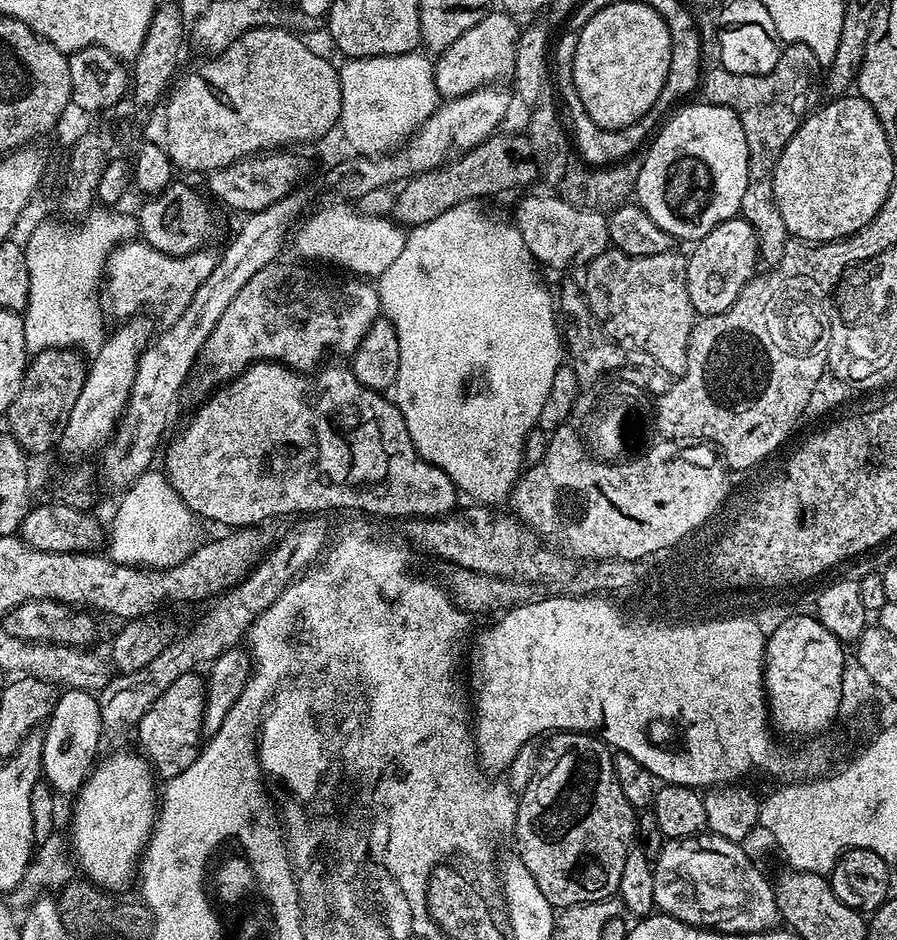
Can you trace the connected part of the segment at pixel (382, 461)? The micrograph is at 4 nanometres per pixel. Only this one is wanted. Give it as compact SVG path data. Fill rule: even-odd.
M259 360L241 372L234 380L227 381L217 387L212 396L188 421L184 429L166 444L168 453L164 456L163 471L168 481L174 486L176 493L184 499L186 505L201 521L213 520L216 524L225 524L225 529L250 528L272 522L275 516L292 516L297 514L328 514L331 508L349 508L352 512L365 512L368 516L400 516L399 518L431 518L447 516L457 507L458 489L446 473L429 460L420 457L420 451L410 438L410 430L406 430L406 422L397 406L385 393L370 390L370 386L362 386L358 378L354 378L351 367L344 364L328 364L317 367L311 372L295 372L275 360Z

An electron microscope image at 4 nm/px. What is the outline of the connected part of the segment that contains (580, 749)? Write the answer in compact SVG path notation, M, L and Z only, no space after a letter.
M557 732L549 735L544 742L544 746L542 745L539 749L539 760L533 772L532 781L526 786L526 790L518 796L516 826L514 829L517 848L515 848L515 851L526 866L526 870L530 870L530 874L534 874L534 882L538 886L538 890L542 890L542 894L546 894L548 901L557 910L615 897L620 891L622 866L626 862L626 854L637 839L638 812L626 800L626 795L623 794L621 786L618 786L618 774L614 774L614 762L612 761L613 749L609 748L607 742L600 739L599 735L590 732Z

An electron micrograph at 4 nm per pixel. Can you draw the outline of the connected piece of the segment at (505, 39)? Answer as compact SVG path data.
M503 10L489 11L458 42L450 45L446 51L439 53L434 60L436 73L436 90L441 97L448 100L458 99L459 96L470 94L488 85L495 85L498 80L511 77L514 66L516 43L521 29L516 28L517 21Z

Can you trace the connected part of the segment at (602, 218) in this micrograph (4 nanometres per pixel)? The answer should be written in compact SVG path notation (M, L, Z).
M556 194L526 197L519 202L512 220L533 259L554 270L585 267L610 246L605 213L575 208Z

